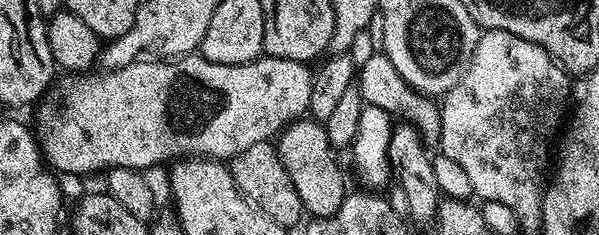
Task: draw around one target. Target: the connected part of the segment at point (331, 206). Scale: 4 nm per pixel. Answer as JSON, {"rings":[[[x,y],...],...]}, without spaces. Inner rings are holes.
{"rings":[[[298,118],[276,137],[275,143],[279,158],[283,162],[288,176],[291,177],[291,183],[294,184],[295,191],[299,193],[299,198],[303,202],[306,213],[313,218],[335,214],[335,210],[339,210],[339,206],[343,206],[343,198],[347,195],[347,187],[345,188],[345,176],[341,173],[340,166],[337,165],[338,153],[328,144],[327,130],[324,123],[312,118]]]}

